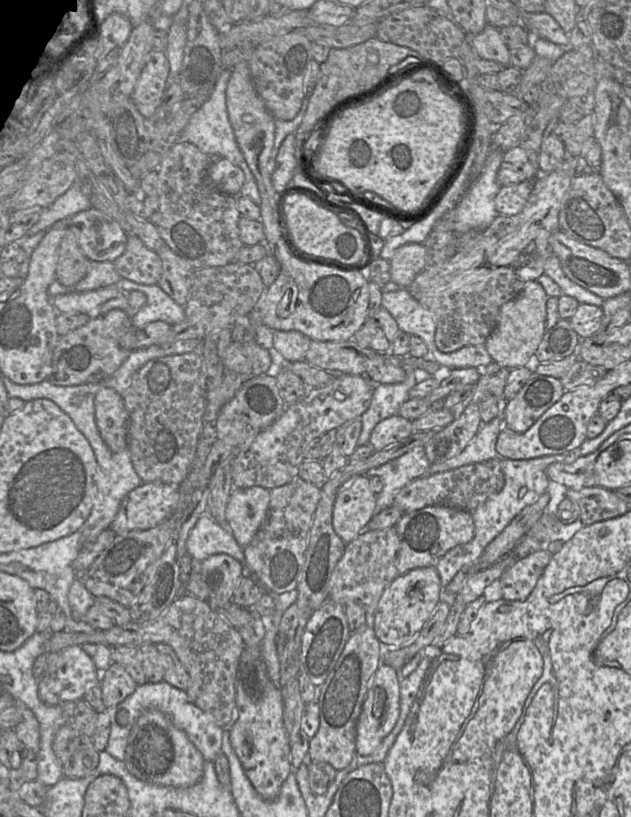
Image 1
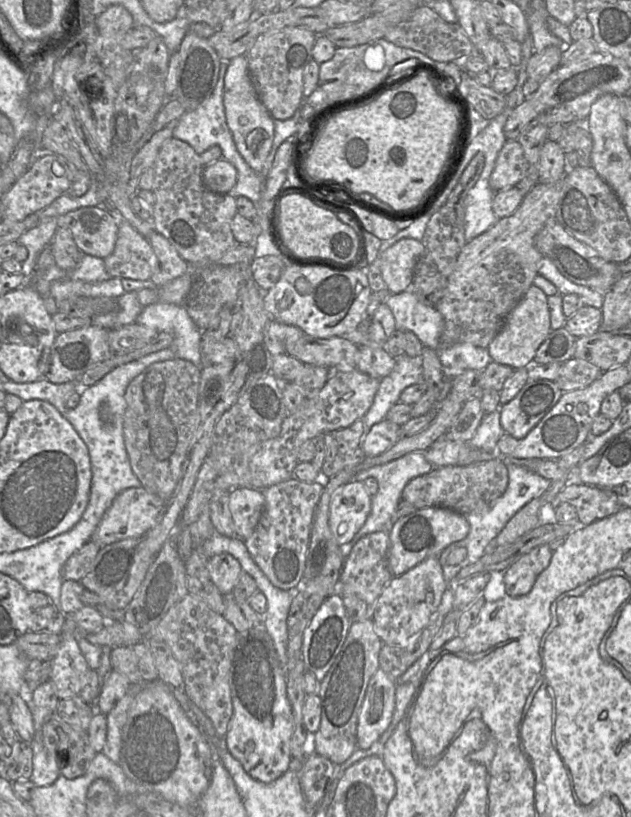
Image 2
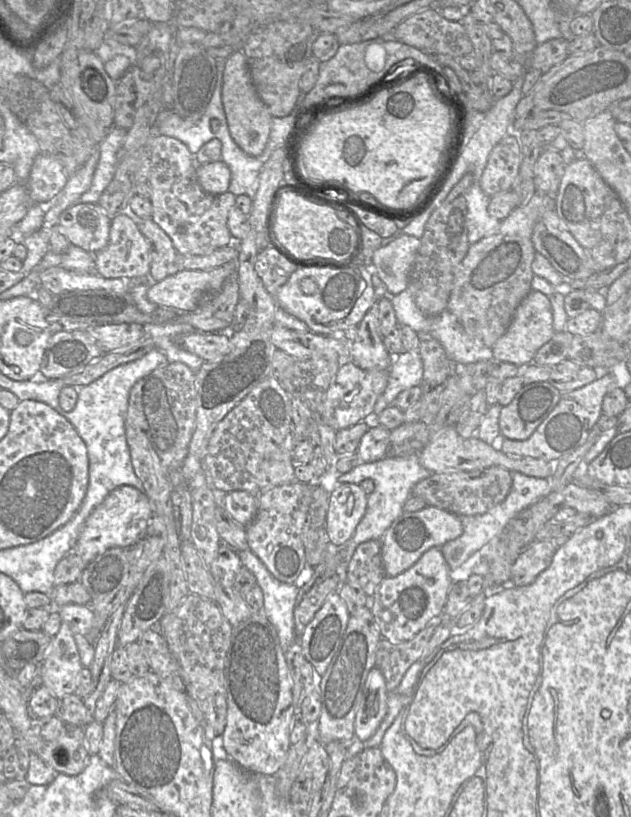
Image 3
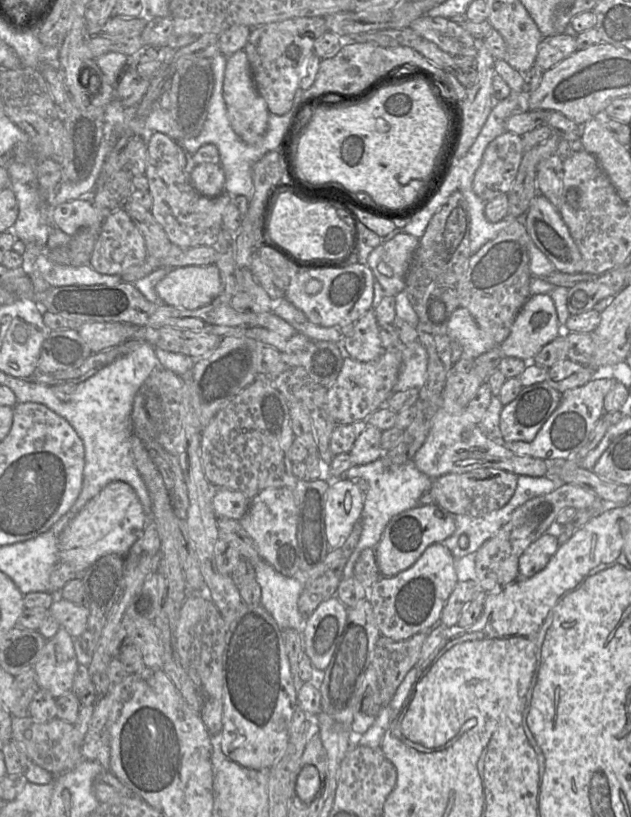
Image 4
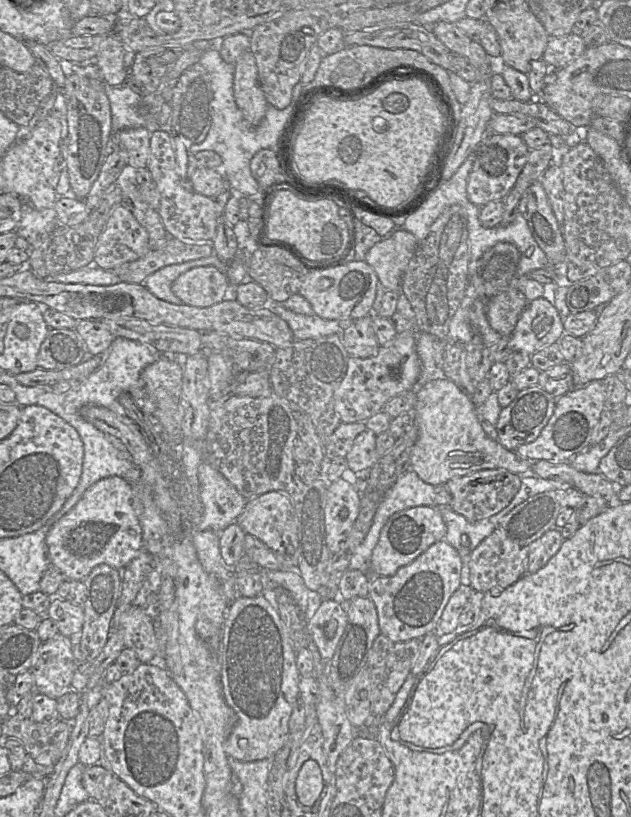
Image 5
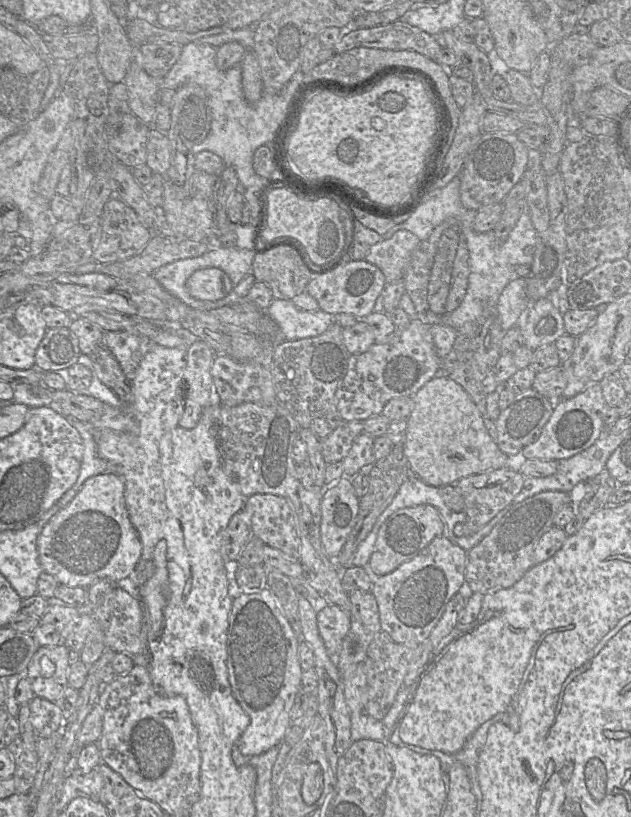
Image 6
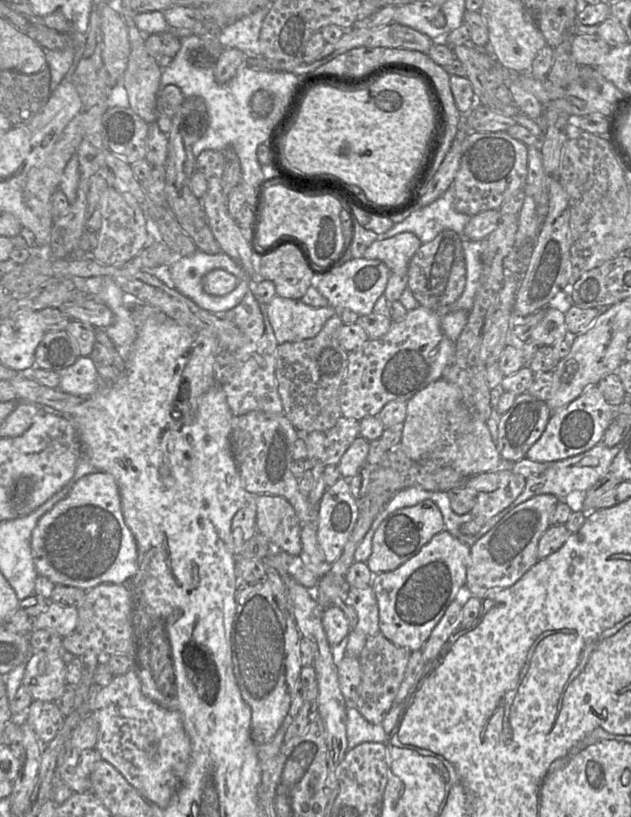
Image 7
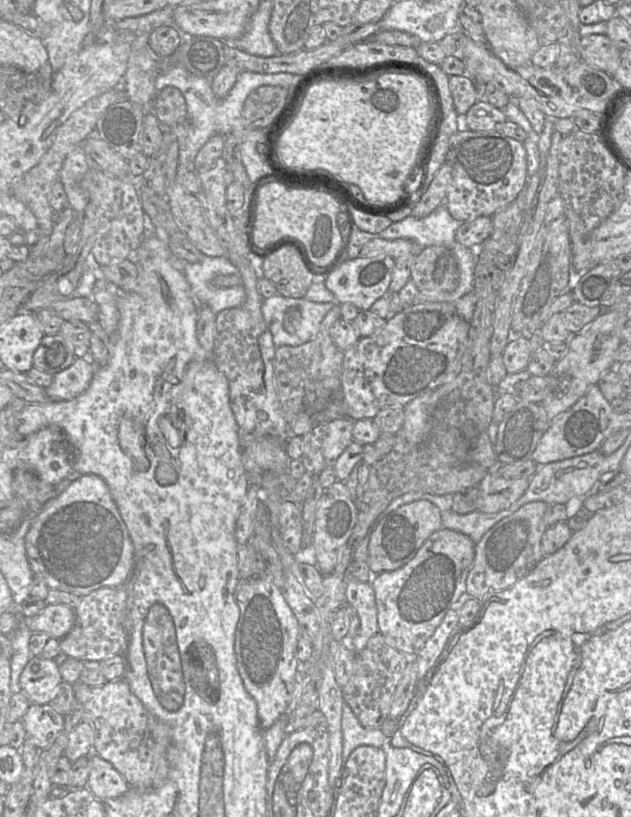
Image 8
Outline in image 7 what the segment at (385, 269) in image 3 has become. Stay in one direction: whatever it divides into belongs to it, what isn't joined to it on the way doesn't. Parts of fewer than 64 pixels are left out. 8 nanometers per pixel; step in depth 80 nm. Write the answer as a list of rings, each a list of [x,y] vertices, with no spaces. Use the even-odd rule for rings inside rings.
[[[401,232],[391,238],[374,241],[364,252],[364,258],[382,261],[390,270],[407,271],[412,256],[421,241],[411,232]]]

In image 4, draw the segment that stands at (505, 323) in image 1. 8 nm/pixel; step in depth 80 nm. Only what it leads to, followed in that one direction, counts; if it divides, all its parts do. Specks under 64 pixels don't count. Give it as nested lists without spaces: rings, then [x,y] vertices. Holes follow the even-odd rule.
[[[549,294],[531,295],[517,314],[509,336],[499,345],[505,357],[533,360],[543,346],[563,333]]]

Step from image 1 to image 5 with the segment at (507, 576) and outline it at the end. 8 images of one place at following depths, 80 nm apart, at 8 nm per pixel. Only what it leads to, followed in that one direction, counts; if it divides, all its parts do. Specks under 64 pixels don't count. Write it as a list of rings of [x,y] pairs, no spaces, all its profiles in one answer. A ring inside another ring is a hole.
[[[557,528],[550,529],[531,544],[527,556],[526,573],[534,574],[544,568],[558,553],[564,538]]]

